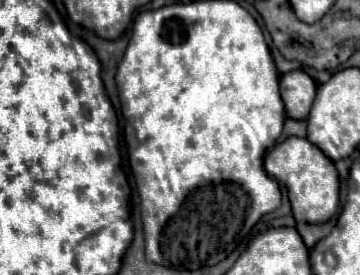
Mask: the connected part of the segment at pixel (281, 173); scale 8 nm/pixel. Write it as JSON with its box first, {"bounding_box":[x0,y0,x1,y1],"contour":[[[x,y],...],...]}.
{"bounding_box":[265,137,339,223],"contour":[[[289,137],[279,143],[265,157],[265,171],[287,187],[287,197],[291,201],[293,217],[303,223],[325,223],[329,221],[339,205],[339,177],[331,159],[327,159],[321,149],[311,141],[301,137]]]}

